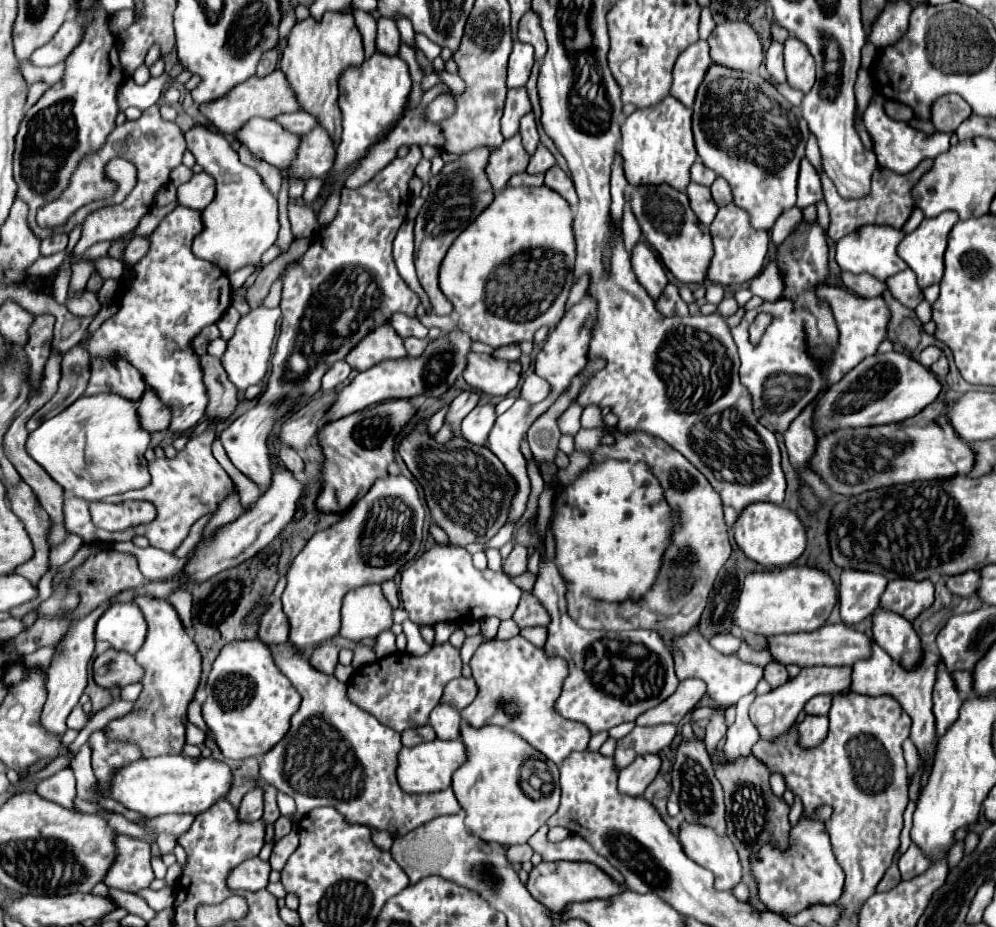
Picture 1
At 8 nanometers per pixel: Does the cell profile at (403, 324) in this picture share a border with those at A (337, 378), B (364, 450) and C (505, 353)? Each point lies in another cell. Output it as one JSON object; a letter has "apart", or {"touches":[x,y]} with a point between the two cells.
{"A":"apart","B":"apart","C":"apart"}

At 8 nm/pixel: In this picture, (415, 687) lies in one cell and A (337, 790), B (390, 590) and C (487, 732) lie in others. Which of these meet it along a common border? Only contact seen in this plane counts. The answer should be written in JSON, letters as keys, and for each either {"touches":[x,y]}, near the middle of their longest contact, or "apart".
{"A":{"touches":[369,712]},"B":"apart","C":"apart"}

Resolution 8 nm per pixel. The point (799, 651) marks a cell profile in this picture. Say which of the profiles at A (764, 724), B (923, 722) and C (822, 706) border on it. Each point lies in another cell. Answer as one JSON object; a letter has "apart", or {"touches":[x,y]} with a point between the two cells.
{"A":{"touches":[827,665]},"B":{"touches":[866,659]},"C":"apart"}

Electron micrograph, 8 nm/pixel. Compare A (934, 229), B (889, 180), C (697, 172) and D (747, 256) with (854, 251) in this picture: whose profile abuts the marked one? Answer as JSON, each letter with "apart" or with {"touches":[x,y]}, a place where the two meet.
{"A":{"touches":[898,253]},"B":{"touches":[869,224]},"C":"apart","D":"apart"}

